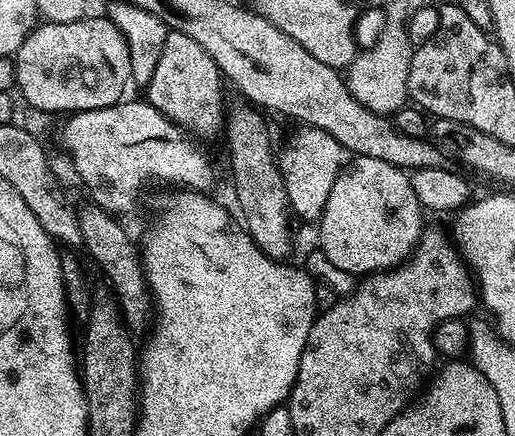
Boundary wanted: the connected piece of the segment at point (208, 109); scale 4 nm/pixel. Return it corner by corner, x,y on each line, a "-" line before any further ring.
170,30
167,36
167,44
163,44
163,56
159,56
159,64
155,64
155,76
151,76
147,87
147,101
159,112
165,115
175,123
194,135
213,134
223,122
223,110
221,114
221,82
223,75
215,60
207,56
207,51
202,48
196,40
191,40
178,30

